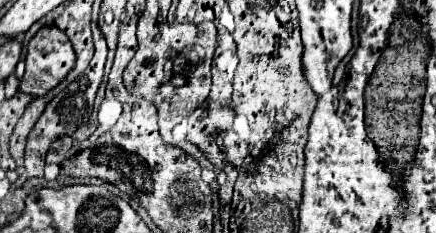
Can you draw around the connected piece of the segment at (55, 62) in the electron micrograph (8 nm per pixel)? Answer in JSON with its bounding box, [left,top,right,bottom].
[19,26,77,98]

